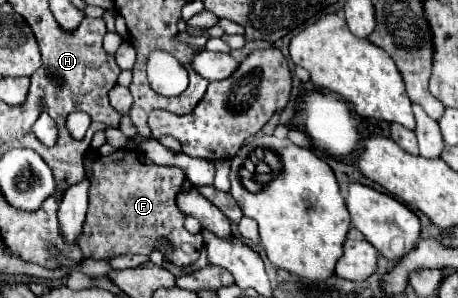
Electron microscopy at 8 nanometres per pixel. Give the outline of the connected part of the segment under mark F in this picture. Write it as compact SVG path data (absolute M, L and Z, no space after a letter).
M118 149L110 157L96 157L88 163L90 175L90 207L78 239L86 259L108 259L112 255L142 253L150 255L158 241L168 241L172 251L166 261L186 267L194 263L204 245L202 235L190 235L184 229L184 217L176 207L178 187L184 173L178 167L156 165L142 151Z

